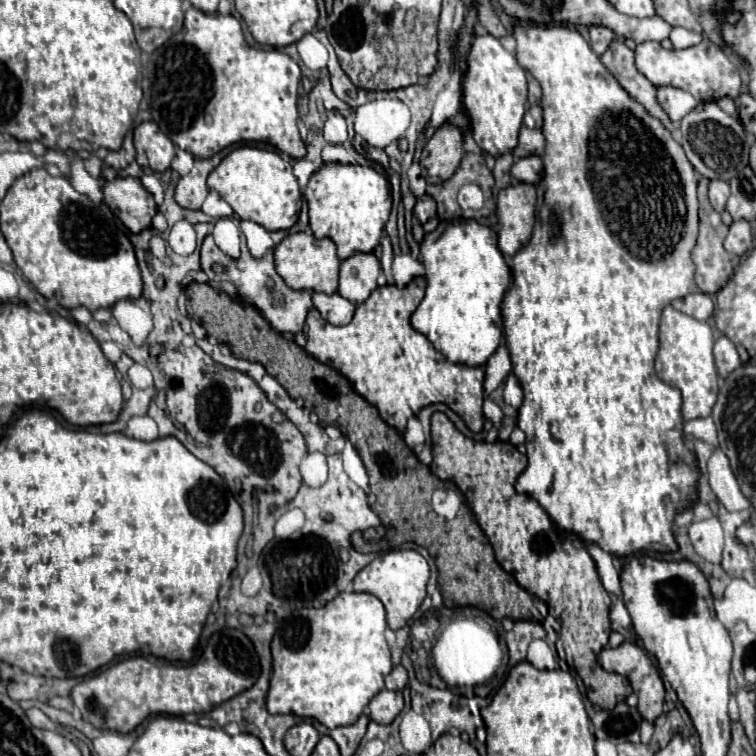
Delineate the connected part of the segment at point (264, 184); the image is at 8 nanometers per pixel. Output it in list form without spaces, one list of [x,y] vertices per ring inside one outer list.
[[[242,146],[232,150],[220,164],[214,168],[208,176],[208,188],[224,196],[224,200],[232,206],[236,216],[240,220],[252,220],[266,230],[290,230],[300,216],[302,210],[302,192],[298,186],[296,176],[292,174],[292,164],[284,160],[278,152],[266,150],[266,148],[254,148],[254,146]]]

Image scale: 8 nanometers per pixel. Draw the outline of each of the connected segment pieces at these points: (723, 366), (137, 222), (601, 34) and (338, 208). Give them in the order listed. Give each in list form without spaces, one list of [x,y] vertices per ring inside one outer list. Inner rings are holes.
[[[720,336],[714,344],[714,360],[716,360],[716,370],[722,378],[726,378],[730,372],[734,372],[736,368],[742,366],[740,356],[736,352],[736,346],[726,338]]]
[[[116,178],[114,182],[106,182],[102,192],[106,206],[124,222],[130,232],[140,234],[152,226],[158,206],[138,178]]]
[[[598,24],[590,26],[590,46],[592,46],[592,50],[596,54],[604,54],[608,44],[614,40],[614,36],[616,34],[606,26],[598,26]]]
[[[326,164],[310,176],[304,192],[308,200],[310,228],[316,238],[330,238],[338,248],[338,258],[346,260],[358,252],[374,252],[388,222],[392,196],[390,182],[370,166]]]

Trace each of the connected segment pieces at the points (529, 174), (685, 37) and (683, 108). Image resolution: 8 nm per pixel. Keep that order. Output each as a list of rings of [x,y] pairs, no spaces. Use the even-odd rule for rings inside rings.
[[[526,156],[520,158],[514,166],[512,166],[512,176],[518,182],[526,182],[526,184],[538,184],[544,176],[544,166],[542,160],[538,156]]]
[[[674,28],[670,32],[670,40],[672,40],[674,48],[690,48],[690,46],[696,46],[696,44],[700,44],[702,38],[704,38],[702,34],[690,32],[686,28]]]
[[[658,86],[656,96],[662,110],[668,114],[672,122],[680,122],[698,104],[698,100],[692,94],[674,86]]]

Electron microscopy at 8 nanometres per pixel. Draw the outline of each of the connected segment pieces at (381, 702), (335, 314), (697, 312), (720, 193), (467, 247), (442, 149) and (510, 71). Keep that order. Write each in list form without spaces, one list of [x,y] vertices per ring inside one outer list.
[[[380,690],[370,700],[370,718],[378,724],[390,724],[404,708],[404,698],[400,690]]]
[[[314,292],[312,302],[314,302],[314,308],[324,316],[324,320],[328,320],[330,324],[336,324],[336,326],[350,324],[354,318],[354,312],[356,312],[356,306],[352,302],[348,302],[346,298],[342,298],[340,294]]]
[[[694,292],[694,294],[688,294],[684,298],[678,298],[672,302],[672,306],[696,320],[702,320],[706,322],[710,316],[712,316],[712,310],[714,310],[714,304],[712,304],[712,298],[704,292]]]
[[[712,180],[710,182],[710,188],[708,188],[708,198],[710,198],[710,204],[716,212],[722,212],[724,206],[726,206],[726,200],[728,200],[728,182],[724,180]]]
[[[442,220],[420,244],[426,268],[426,296],[412,314],[412,328],[424,334],[450,362],[482,366],[502,338],[500,302],[510,286],[510,268],[498,250],[496,232],[476,220]]]
[[[452,124],[440,126],[422,150],[420,166],[424,168],[428,184],[440,184],[456,172],[462,160],[462,136]]]
[[[492,34],[474,36],[466,62],[468,70],[462,78],[462,102],[470,116],[472,138],[492,156],[506,154],[518,144],[518,130],[522,126],[528,94],[526,72],[516,62],[514,54],[510,54]]]

